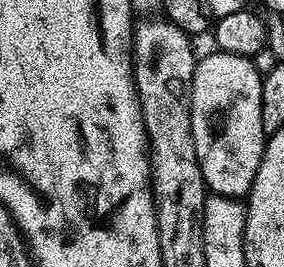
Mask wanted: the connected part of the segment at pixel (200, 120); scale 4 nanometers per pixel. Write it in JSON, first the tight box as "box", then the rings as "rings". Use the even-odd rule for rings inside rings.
{"box":[190,50,266,200],"rings":[[[213,50],[211,54],[197,62],[190,84],[194,153],[198,153],[204,185],[211,194],[243,200],[252,187],[264,156],[266,136],[262,129],[262,76],[247,55],[231,55],[218,50]]]}

